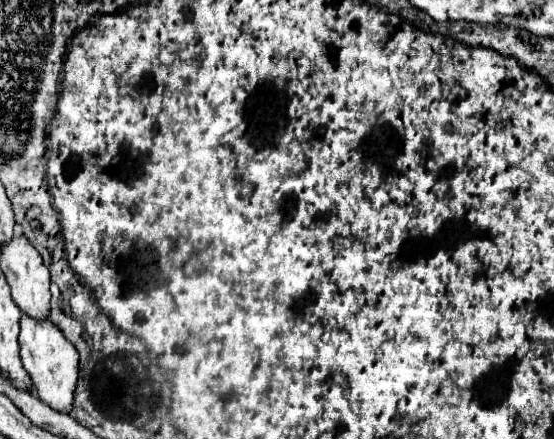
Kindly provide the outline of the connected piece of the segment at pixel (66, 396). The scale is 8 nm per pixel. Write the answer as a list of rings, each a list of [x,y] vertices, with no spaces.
[[[25,314],[21,318],[19,344],[21,344],[23,366],[29,372],[41,402],[51,406],[53,410],[71,412],[75,400],[77,376],[79,376],[79,354],[73,348],[73,344],[61,334],[61,330],[53,322],[35,322]]]

